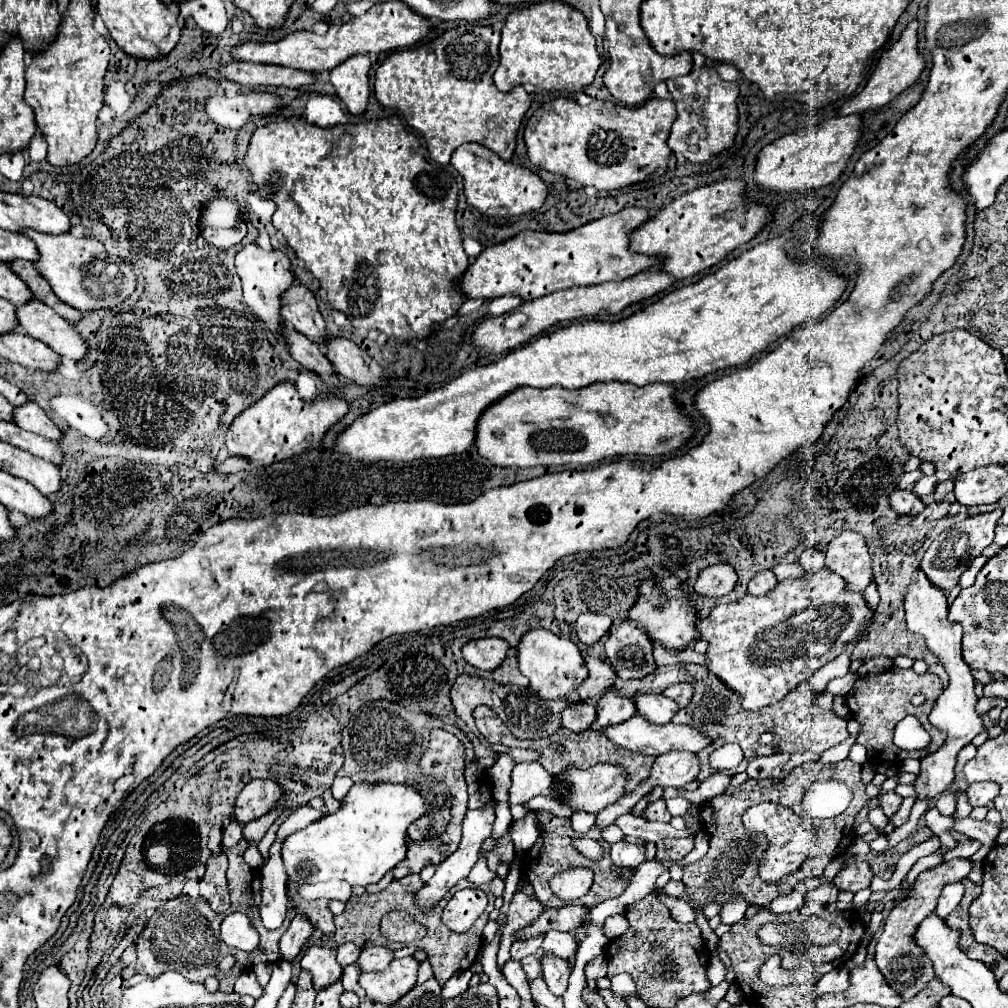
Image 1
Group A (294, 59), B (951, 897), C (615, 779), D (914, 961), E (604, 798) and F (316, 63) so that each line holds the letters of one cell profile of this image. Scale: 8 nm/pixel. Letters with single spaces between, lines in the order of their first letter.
A F
B
C E
D

